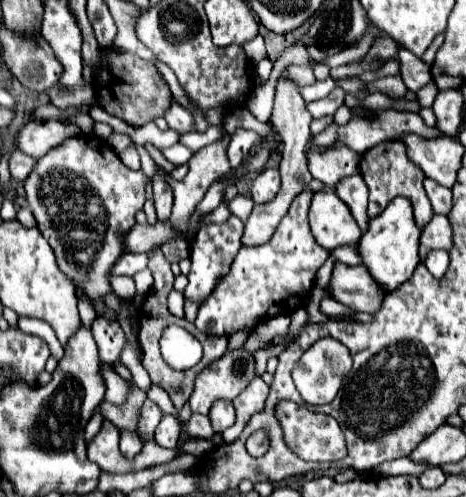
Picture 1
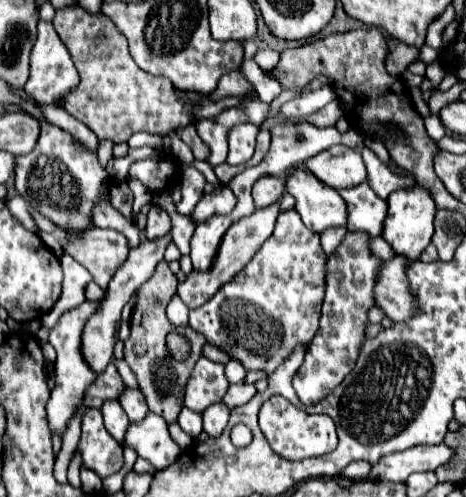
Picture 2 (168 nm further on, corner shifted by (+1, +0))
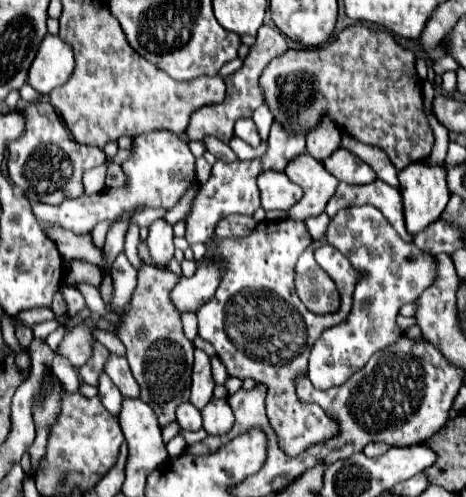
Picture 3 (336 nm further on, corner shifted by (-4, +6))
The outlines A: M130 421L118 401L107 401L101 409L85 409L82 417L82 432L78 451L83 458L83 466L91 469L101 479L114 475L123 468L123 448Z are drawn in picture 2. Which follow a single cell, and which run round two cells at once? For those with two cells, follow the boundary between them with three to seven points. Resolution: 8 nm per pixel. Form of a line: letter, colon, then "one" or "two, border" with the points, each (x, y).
A: two, border (101, 409), (104, 427), (115, 440), (123, 445)

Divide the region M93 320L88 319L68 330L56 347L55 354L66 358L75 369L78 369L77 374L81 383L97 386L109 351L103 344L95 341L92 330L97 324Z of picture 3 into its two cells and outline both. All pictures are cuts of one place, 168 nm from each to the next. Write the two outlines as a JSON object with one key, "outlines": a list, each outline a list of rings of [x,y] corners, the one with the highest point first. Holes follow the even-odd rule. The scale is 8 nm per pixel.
{"outlines":[[[[88,319],[68,330],[56,347],[55,354],[66,358],[75,369],[82,367],[91,358],[92,345],[95,341],[92,330],[97,325],[93,320]]],[[[94,341],[92,345],[91,358],[89,358],[88,362],[83,364],[77,372],[81,379],[81,383],[97,386],[98,377],[100,377],[101,371],[104,370],[104,365],[106,364],[108,355],[108,349],[106,349],[103,344],[100,344],[100,342]]]]}

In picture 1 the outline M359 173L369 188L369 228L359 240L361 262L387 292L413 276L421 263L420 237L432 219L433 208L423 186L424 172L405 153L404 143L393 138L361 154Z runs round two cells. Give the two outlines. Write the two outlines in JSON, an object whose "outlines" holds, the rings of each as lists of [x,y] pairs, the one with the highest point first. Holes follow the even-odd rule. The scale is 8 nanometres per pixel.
{"outlines":[[[[398,138],[382,142],[376,145],[375,148],[369,148],[368,151],[362,153],[359,162],[359,173],[369,188],[369,219],[381,214],[388,203],[397,196],[403,196],[403,198],[410,200],[417,227],[424,229],[424,226],[432,219],[435,212],[433,212],[431,202],[423,186],[424,172],[416,164],[413,164],[412,160],[408,159],[405,153],[405,145],[399,142]]],[[[397,196],[388,203],[381,214],[369,219],[369,228],[359,240],[361,262],[368,267],[372,278],[387,292],[399,288],[400,284],[413,276],[421,263],[419,253],[423,229],[417,227],[412,204],[408,198]]]]}

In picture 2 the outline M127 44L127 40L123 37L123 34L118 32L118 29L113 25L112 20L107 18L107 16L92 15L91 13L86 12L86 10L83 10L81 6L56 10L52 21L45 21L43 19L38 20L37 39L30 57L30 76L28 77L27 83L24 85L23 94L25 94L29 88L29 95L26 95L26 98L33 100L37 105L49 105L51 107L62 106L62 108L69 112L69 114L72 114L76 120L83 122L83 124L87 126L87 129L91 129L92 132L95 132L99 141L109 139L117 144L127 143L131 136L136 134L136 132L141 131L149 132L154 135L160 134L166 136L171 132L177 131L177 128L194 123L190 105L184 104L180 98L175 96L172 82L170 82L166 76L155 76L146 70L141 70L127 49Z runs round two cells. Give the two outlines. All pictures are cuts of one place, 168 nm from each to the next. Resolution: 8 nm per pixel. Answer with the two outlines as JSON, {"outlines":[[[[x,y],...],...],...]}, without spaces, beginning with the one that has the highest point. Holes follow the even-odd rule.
{"outlines":[[[[75,6],[56,10],[52,24],[60,40],[67,46],[80,77],[77,88],[67,93],[60,105],[76,120],[83,122],[87,129],[95,132],[99,141],[109,139],[117,144],[127,143],[131,136],[141,131],[166,136],[177,131],[177,128],[194,123],[190,105],[175,96],[172,82],[166,76],[155,76],[137,66],[127,49],[127,40],[107,16],[92,15],[81,6]]],[[[38,20],[37,39],[31,51],[30,76],[24,85],[23,94],[28,91],[26,98],[33,100],[37,105],[49,105],[60,107],[60,101],[67,93],[75,90],[79,85],[80,77],[75,69],[73,59],[64,42],[60,40],[59,34],[53,27],[52,21]]]]}

